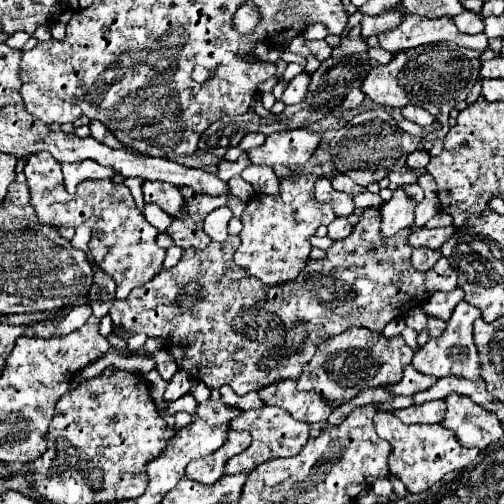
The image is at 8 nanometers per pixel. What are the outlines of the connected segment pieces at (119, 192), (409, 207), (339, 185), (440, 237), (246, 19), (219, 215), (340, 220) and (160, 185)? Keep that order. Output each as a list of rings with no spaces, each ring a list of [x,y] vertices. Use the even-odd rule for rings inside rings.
[[[45,151],[29,155],[23,173],[27,175],[31,205],[41,223],[49,223],[59,229],[81,225],[91,227],[91,259],[105,273],[115,277],[117,299],[125,299],[131,289],[145,285],[153,275],[161,271],[165,249],[159,249],[155,243],[157,229],[145,221],[125,185],[117,185],[113,179],[85,179],[77,185],[75,193],[67,193],[61,165]]]
[[[399,185],[393,191],[393,199],[387,201],[381,207],[383,213],[383,233],[385,235],[393,235],[403,227],[411,227],[413,219],[415,219],[415,201],[413,197],[409,197],[403,189],[403,185]]]
[[[335,171],[333,173],[333,179],[331,179],[331,183],[333,183],[333,189],[337,189],[337,191],[343,191],[343,193],[349,193],[349,195],[353,195],[353,193],[361,193],[361,191],[365,191],[365,189],[361,189],[351,177],[347,177],[347,175],[343,175],[343,173],[339,173],[339,171]]]
[[[441,227],[441,229],[417,229],[409,237],[411,247],[429,247],[429,249],[441,249],[441,245],[455,233],[455,227]]]
[[[235,13],[233,15],[233,29],[241,35],[251,33],[261,23],[261,13]]]
[[[219,207],[215,211],[211,211],[205,217],[205,233],[213,239],[213,241],[223,241],[229,233],[227,233],[227,223],[233,217],[233,213],[229,211],[229,207]]]
[[[337,217],[337,219],[335,219],[327,229],[329,229],[327,237],[333,239],[333,241],[339,241],[339,239],[345,239],[345,237],[351,233],[353,225],[351,225],[345,217]]]
[[[143,181],[143,195],[147,205],[159,205],[167,215],[185,215],[185,205],[179,189],[165,181]]]

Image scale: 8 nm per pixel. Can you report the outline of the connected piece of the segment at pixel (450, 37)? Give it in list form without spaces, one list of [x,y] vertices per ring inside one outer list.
[[[405,17],[397,29],[381,35],[379,41],[381,41],[381,47],[391,53],[427,45],[427,43],[437,43],[437,41],[441,43],[449,41],[449,43],[455,43],[459,47],[473,49],[473,51],[489,49],[489,39],[485,33],[477,33],[477,35],[461,33],[457,31],[457,27],[453,25],[453,19],[449,17],[441,17],[441,19]]]

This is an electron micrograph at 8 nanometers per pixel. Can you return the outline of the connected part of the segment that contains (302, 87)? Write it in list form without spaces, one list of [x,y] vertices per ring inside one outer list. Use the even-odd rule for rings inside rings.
[[[301,73],[293,81],[289,81],[289,85],[287,85],[285,93],[283,93],[283,103],[291,105],[291,103],[303,101],[305,95],[307,95],[309,83],[311,83],[311,75],[309,73]]]

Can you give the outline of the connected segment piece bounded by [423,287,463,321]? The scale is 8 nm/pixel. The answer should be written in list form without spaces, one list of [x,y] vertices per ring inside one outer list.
[[[453,289],[453,291],[435,291],[425,303],[423,303],[423,311],[431,317],[449,319],[449,313],[453,313],[453,305],[457,305],[457,301],[463,299],[461,289]]]

